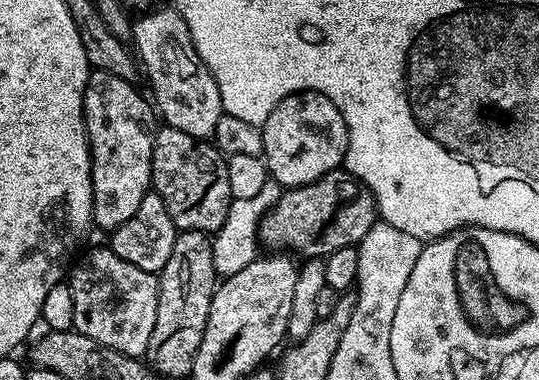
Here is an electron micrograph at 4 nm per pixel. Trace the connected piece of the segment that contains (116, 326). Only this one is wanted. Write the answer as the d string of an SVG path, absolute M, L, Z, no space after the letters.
M110 247L89 250L73 269L74 265L69 284L73 291L74 332L93 339L104 349L142 358L149 347L149 335L153 335L153 323L157 323L159 274L125 263Z

